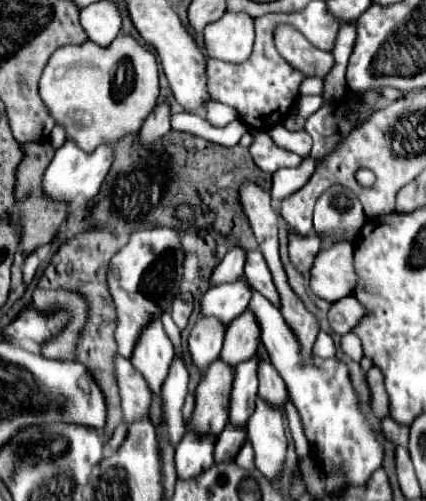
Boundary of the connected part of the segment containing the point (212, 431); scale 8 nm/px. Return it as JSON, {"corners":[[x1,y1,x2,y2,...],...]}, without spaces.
{"corners":[[223,361,211,363,203,373,195,391,195,409,185,423,187,431,199,431,199,435,219,435,227,425,227,407,231,393,233,369]]}

